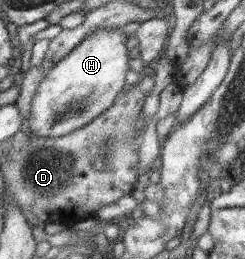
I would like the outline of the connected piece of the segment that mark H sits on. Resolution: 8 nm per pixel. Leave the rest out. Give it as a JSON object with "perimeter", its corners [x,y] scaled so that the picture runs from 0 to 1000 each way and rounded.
{"perimeter":[[[494,104],[396,112],[339,143],[286,205],[273,205],[167,305],[127,386],[110,483],[143,525],[249,529],[339,490],[396,444],[437,425],[486,351],[514,340],[510,278],[535,205],[510,178],[514,135]]]}

